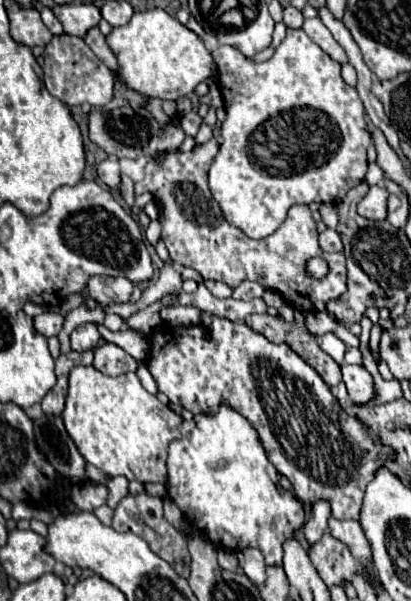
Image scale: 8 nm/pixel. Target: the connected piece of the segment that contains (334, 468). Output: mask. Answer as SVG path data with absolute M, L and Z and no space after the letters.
M201 313L201 323L197 325L175 327L171 335L153 335L147 369L157 381L159 391L165 393L171 403L195 415L215 415L221 405L229 405L233 411L241 413L257 431L267 459L291 481L295 497L309 505L321 499L329 501L335 519L359 521L367 483L387 461L395 459L395 451L377 435L371 437L363 421L345 413L329 385L289 345L271 343L243 321L227 321L217 315Z

